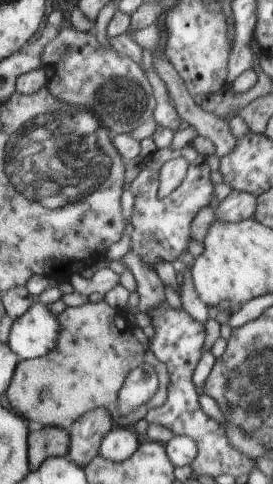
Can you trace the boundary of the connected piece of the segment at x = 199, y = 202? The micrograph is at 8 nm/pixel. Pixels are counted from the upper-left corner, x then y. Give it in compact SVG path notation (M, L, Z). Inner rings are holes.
M191 144L183 148L158 149L143 160L143 166L137 178L130 182L129 190L133 194L134 206L132 214L133 232L131 233L131 249L133 254L139 254L145 264L155 267L155 262L165 260L173 262L178 259L183 252L187 252L187 244L191 240L191 222L197 212L203 210L212 201L215 192L211 182L211 171L205 157L201 156ZM179 157L185 158L188 162L188 169L183 182L165 198L158 194L159 173L161 167L168 160Z

